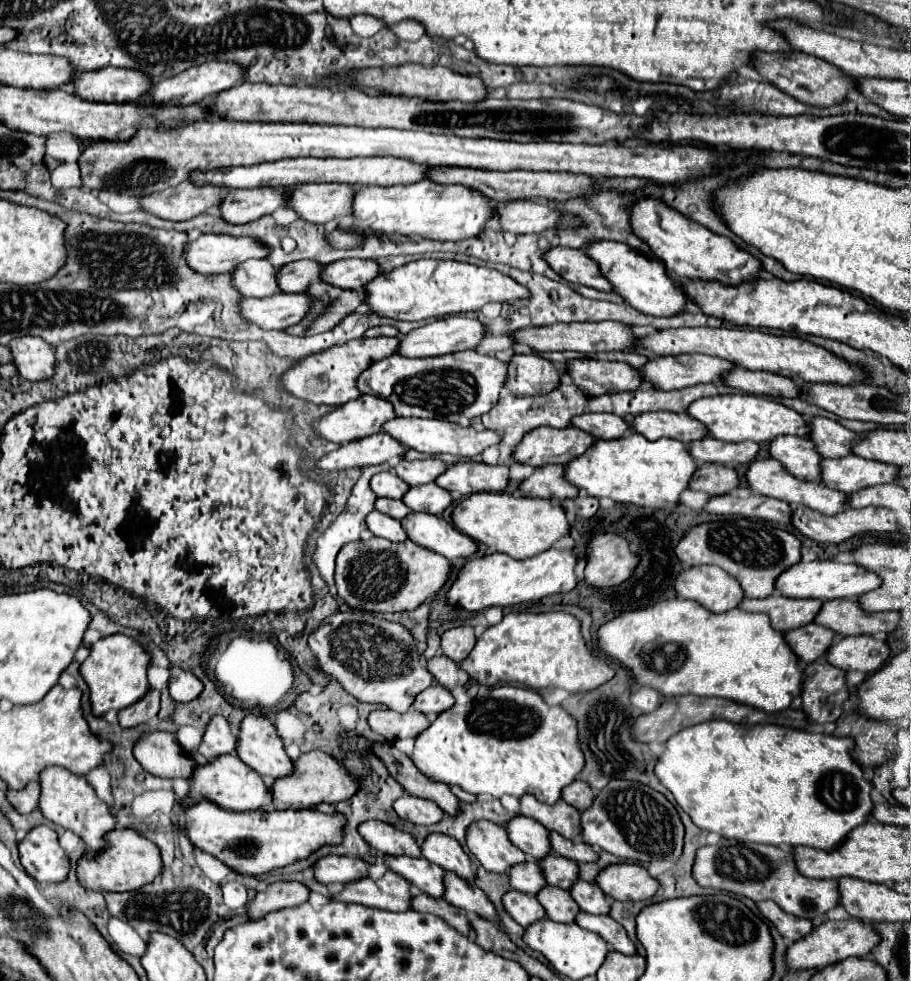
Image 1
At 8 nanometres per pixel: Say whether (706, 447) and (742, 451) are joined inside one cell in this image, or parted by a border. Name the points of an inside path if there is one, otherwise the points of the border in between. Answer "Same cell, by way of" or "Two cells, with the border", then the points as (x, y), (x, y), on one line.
Same cell, by way of (723, 454)

